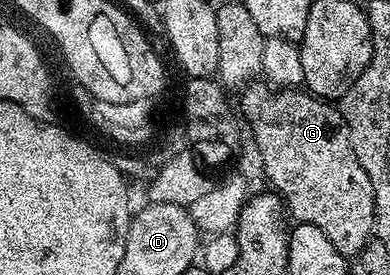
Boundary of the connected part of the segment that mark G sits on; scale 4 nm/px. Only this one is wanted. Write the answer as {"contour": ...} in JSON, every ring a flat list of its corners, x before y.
{"contour":[[255,80,241,91,242,114,254,137,260,169,280,195,295,223,316,224,340,253,358,254,371,241,374,193,368,172,356,160,341,109,302,88,275,88]]}

